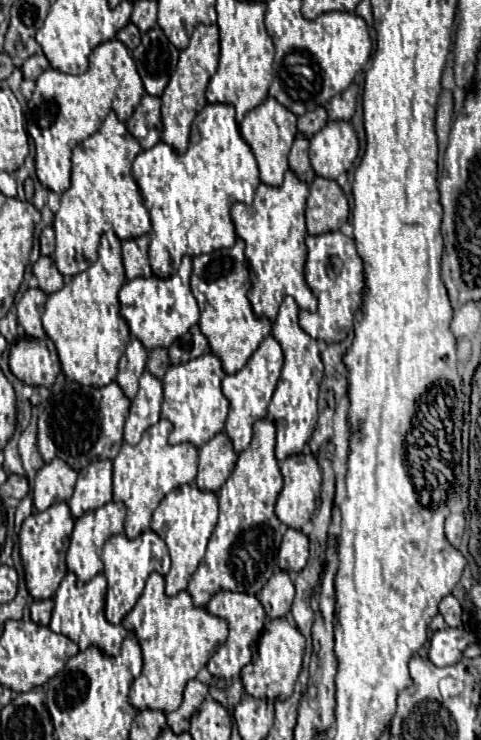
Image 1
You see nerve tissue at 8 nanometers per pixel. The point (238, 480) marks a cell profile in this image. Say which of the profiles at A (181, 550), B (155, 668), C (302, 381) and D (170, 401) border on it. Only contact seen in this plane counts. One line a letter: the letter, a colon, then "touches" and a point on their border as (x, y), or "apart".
A: touches (208, 540)
B: touches (192, 601)
C: touches (275, 438)
D: apart

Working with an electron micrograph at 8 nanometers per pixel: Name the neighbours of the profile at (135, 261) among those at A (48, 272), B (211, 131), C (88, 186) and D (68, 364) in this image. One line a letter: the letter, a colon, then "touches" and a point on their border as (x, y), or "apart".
A: apart
B: touches (148, 255)
C: touches (136, 237)
D: touches (122, 261)

